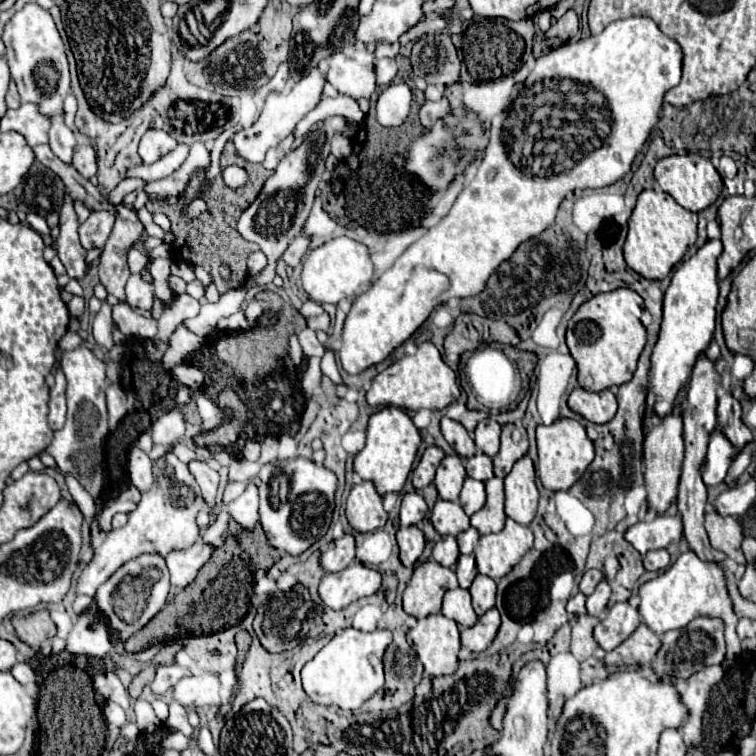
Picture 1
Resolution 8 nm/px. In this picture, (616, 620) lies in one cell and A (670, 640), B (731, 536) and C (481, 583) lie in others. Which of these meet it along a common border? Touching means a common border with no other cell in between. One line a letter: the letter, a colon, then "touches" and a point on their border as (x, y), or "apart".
A: apart
B: apart
C: apart

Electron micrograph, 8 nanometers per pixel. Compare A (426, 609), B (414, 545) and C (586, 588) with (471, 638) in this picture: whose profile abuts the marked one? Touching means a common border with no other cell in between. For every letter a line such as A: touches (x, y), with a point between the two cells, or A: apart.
A: apart
B: apart
C: apart

